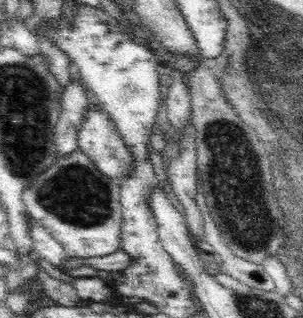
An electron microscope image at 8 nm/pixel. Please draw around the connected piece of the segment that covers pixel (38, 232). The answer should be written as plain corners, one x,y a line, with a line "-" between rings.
30,221
30,236
33,251
41,257
43,263
52,270
63,265
68,255
63,246
37,221

